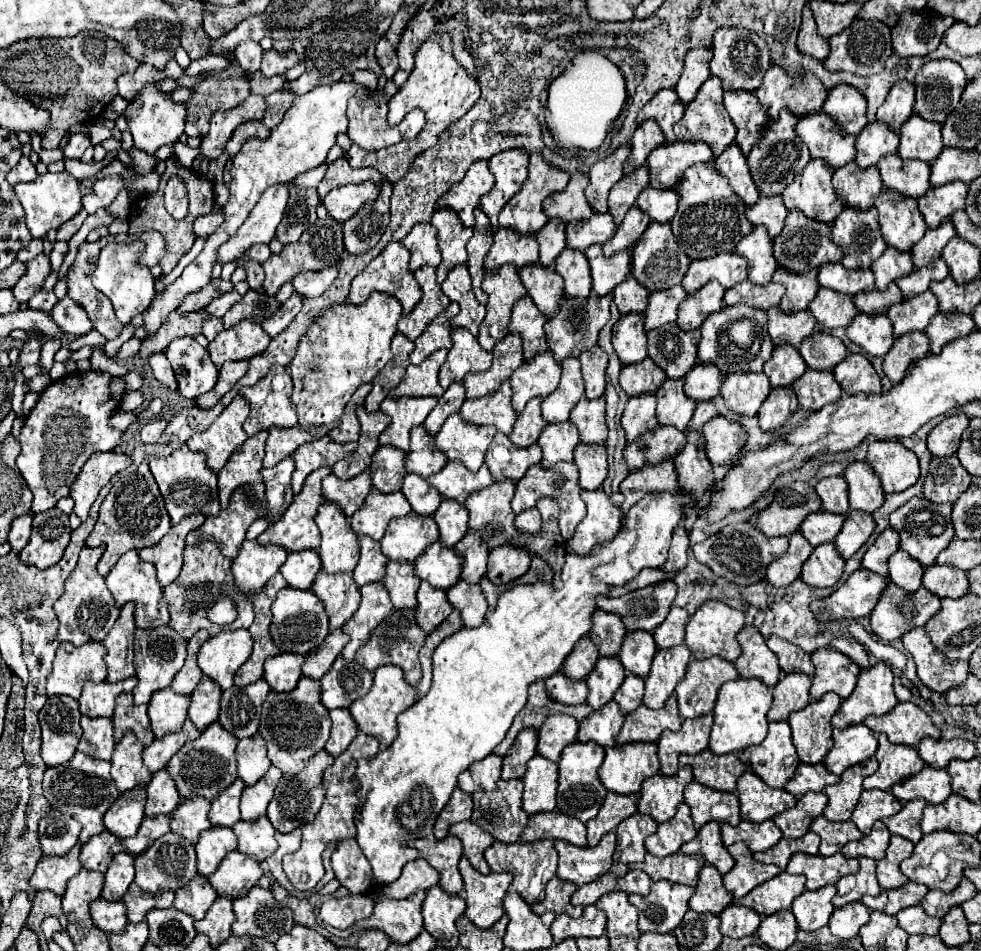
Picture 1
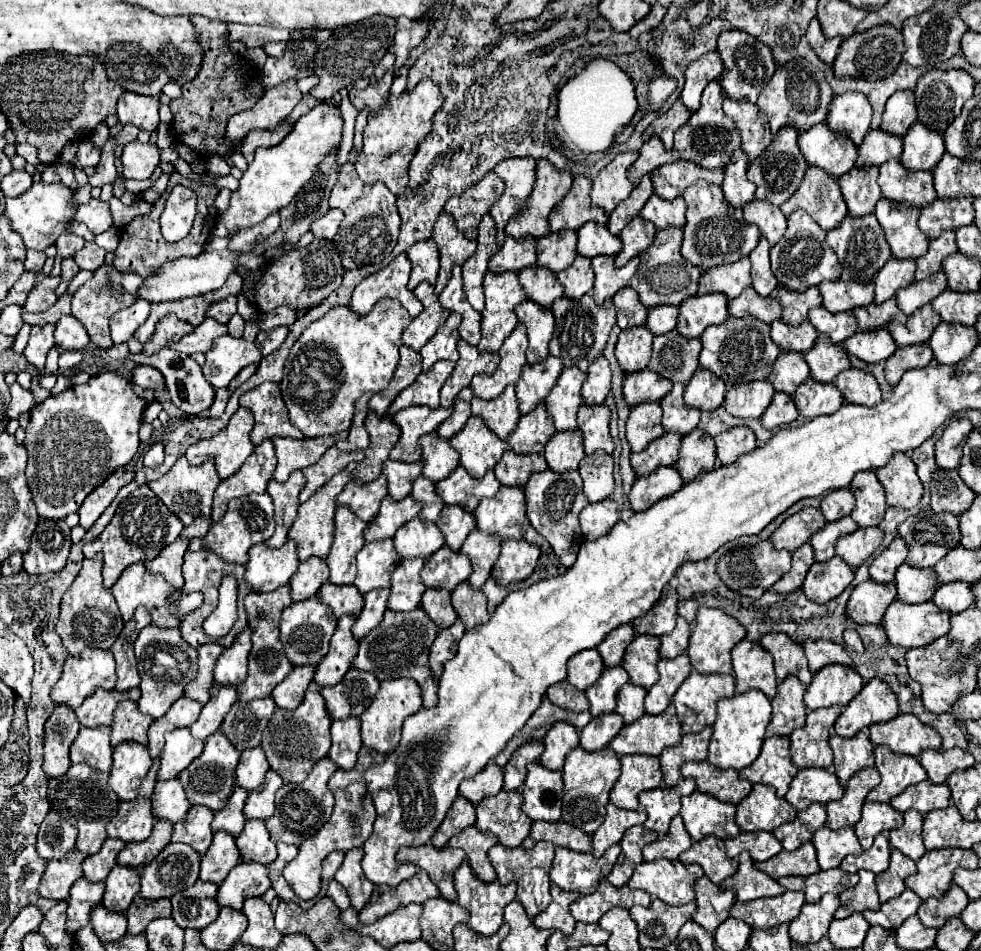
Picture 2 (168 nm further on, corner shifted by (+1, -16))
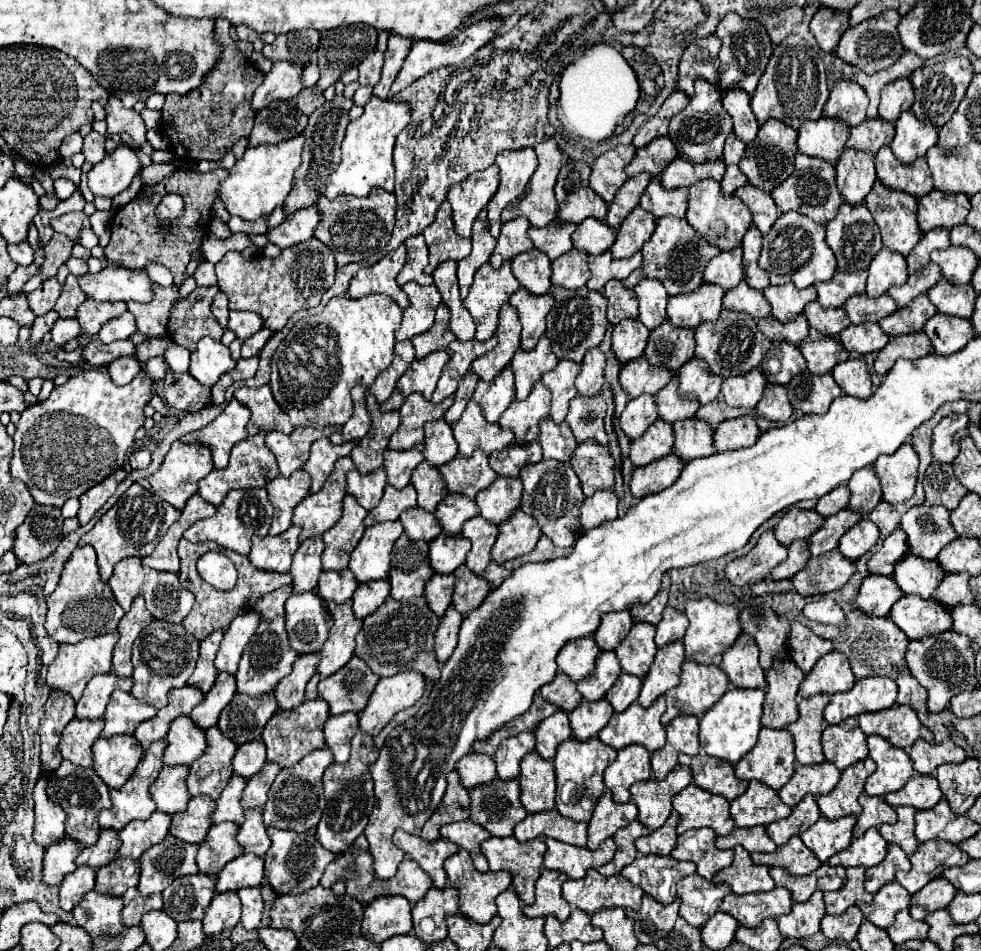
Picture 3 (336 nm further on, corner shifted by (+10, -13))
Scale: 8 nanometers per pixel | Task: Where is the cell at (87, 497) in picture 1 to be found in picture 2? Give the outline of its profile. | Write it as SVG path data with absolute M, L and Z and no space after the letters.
M119 468L117 472L113 472L103 484L101 488L95 488L95 492L91 492L91 496L87 496L87 500L83 502L83 506L79 508L79 516L81 516L81 526L85 530L89 530L97 518L105 512L105 508L113 502L113 498L117 496L117 492L129 484L133 480L133 472L125 470L125 468Z

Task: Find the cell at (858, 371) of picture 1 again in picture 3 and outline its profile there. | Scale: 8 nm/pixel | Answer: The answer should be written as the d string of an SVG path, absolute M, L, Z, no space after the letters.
M848 359L838 363L832 369L832 377L846 395L854 395L858 399L866 399L872 395L870 371L864 359Z

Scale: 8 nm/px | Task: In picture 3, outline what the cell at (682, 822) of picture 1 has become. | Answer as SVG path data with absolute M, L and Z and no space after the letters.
M672 811L670 817L666 819L666 823L652 831L646 837L640 837L636 841L636 849L640 855L648 855L648 853L656 853L656 855L670 855L670 851L676 847L676 825L678 825L678 813Z

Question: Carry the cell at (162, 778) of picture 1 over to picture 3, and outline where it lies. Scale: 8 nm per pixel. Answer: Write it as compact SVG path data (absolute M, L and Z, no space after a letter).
M176 765L160 771L158 779L150 785L150 795L158 811L174 815L186 809L190 801L186 789L186 773L188 773L186 765Z

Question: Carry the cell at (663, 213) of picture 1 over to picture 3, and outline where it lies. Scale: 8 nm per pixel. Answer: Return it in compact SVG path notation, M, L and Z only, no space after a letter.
M654 177L642 195L640 207L652 213L654 217L668 217L668 215L684 217L686 197L688 197L688 189L668 191L660 185L660 177Z

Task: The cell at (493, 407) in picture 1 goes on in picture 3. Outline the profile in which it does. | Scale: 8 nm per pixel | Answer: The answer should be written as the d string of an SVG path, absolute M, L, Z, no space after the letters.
M506 367L498 375L498 379L494 379L490 383L480 381L472 399L480 405L482 415L486 417L488 423L498 423L500 415L514 401L514 377L512 377L512 371Z

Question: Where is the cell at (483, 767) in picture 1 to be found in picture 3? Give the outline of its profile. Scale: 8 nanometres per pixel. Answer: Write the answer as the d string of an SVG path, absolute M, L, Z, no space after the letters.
M470 753L470 757L462 757L462 761L458 761L458 773L460 783L466 789L474 789L496 777L496 765L490 755Z

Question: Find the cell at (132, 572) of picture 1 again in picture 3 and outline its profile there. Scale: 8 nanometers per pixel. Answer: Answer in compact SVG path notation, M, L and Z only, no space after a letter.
M126 557L126 559L118 561L116 567L114 567L114 575L110 577L108 585L110 585L118 605L124 611L130 611L130 605L132 605L134 597L142 595L144 601L146 601L146 609L156 619L164 619L168 623L180 623L192 611L192 605L194 605L194 595L180 585L178 575L162 573L162 571L154 571L150 567L144 567L138 557Z

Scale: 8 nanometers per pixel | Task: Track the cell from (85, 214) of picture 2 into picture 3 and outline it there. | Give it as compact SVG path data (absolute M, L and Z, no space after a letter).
M72 211L72 213L66 213L66 215L52 219L50 225L54 227L54 231L64 233L66 237L70 237L76 243L78 241L78 235L76 235L78 229L90 227L90 217L84 211Z

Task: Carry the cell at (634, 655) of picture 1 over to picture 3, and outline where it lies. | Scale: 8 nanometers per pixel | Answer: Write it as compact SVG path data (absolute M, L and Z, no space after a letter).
M636 623L622 645L618 645L616 655L618 661L628 675L636 675L640 679L646 677L652 661L654 661L654 625Z

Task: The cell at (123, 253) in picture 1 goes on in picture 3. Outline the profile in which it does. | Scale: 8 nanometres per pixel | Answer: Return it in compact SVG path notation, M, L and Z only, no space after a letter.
M124 311L120 317L114 317L108 323L104 323L98 337L100 337L102 343L112 343L112 341L118 341L118 339L128 339L134 331L136 331L134 315Z

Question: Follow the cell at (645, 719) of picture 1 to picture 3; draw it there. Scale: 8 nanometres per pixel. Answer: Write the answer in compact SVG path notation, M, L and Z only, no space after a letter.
M658 697L648 709L638 703L630 705L626 713L614 713L608 725L598 733L598 739L610 747L624 749L628 745L642 745L650 753L660 749L666 741L664 725L660 723L662 713L666 711L666 699Z

